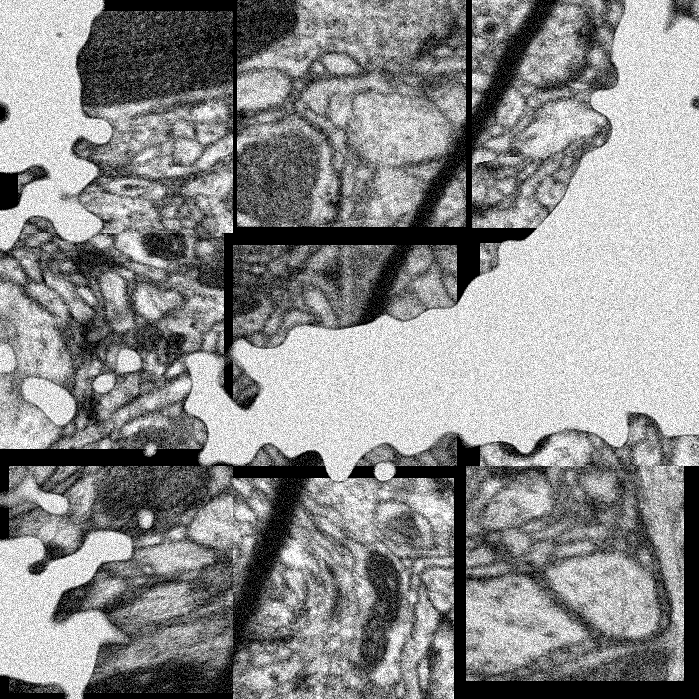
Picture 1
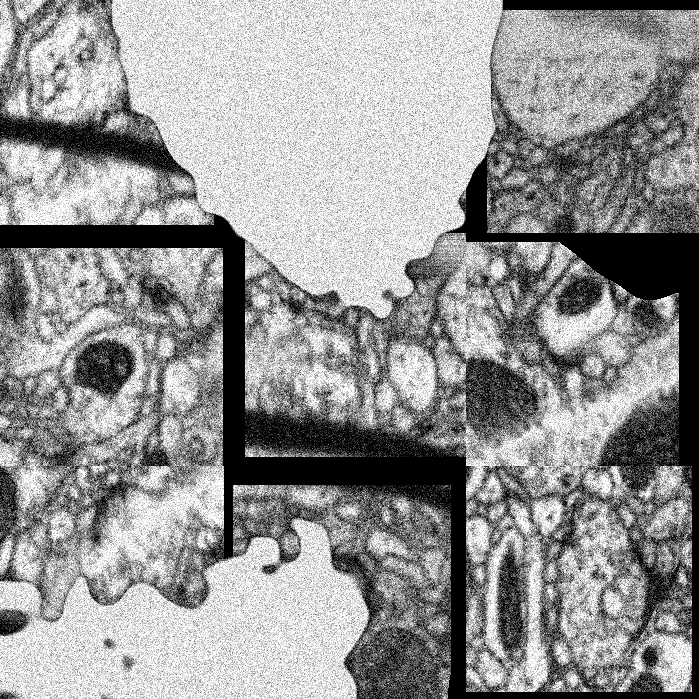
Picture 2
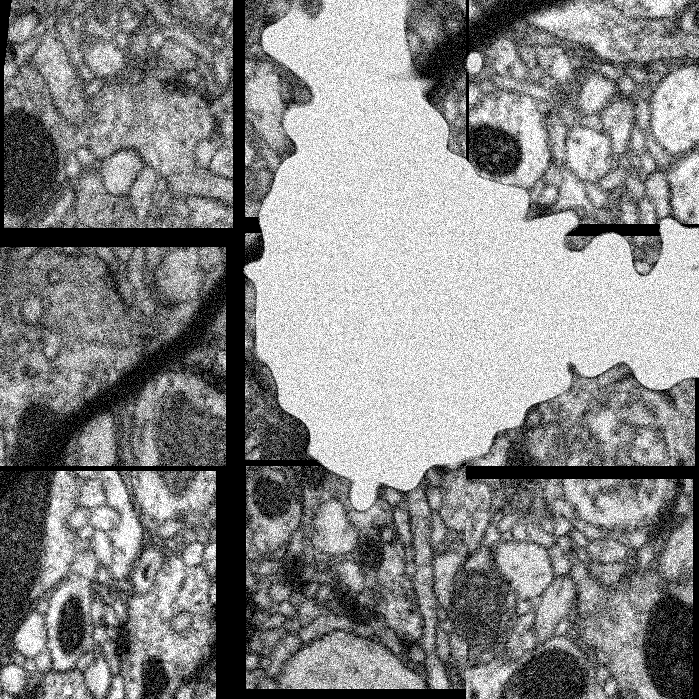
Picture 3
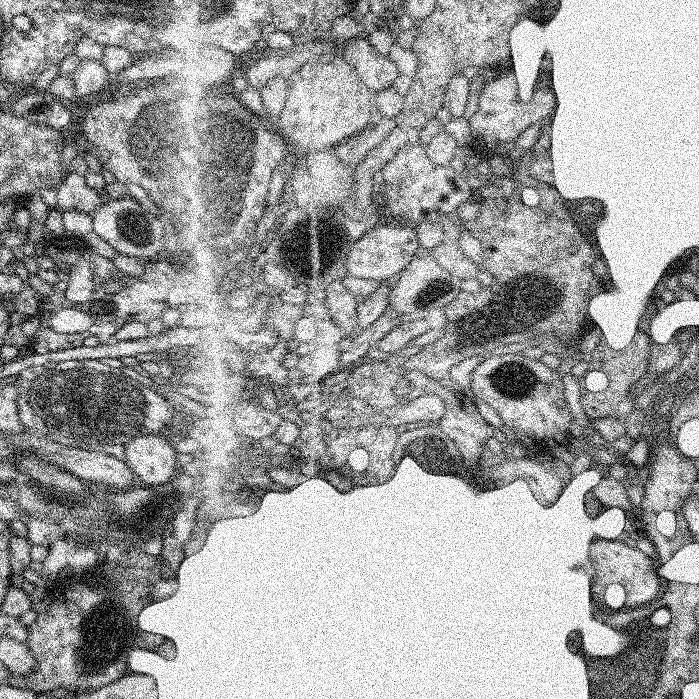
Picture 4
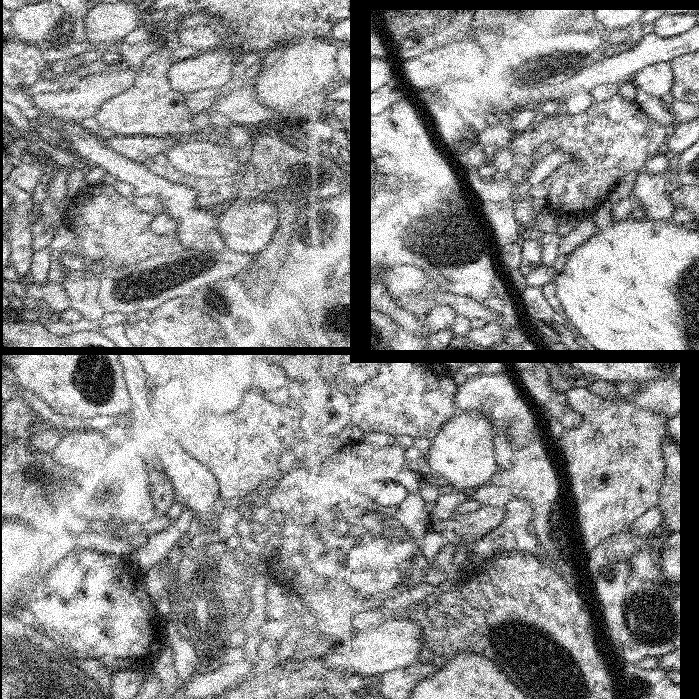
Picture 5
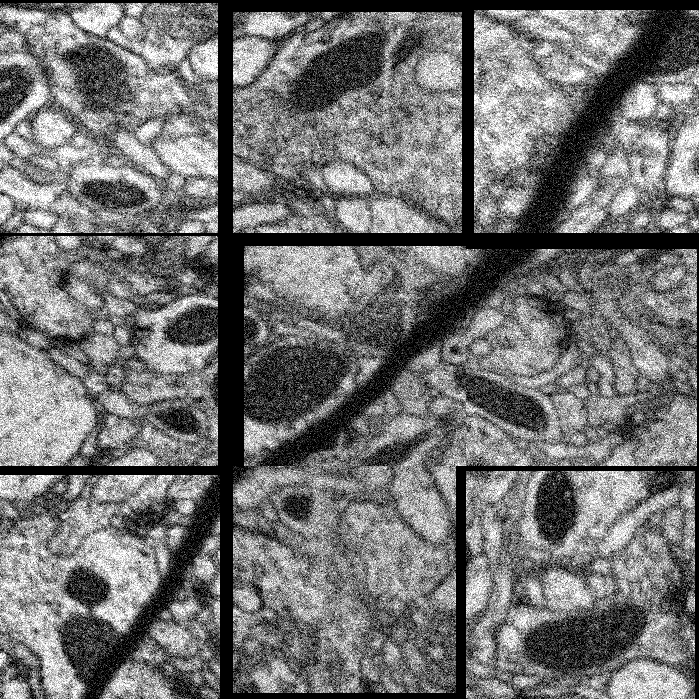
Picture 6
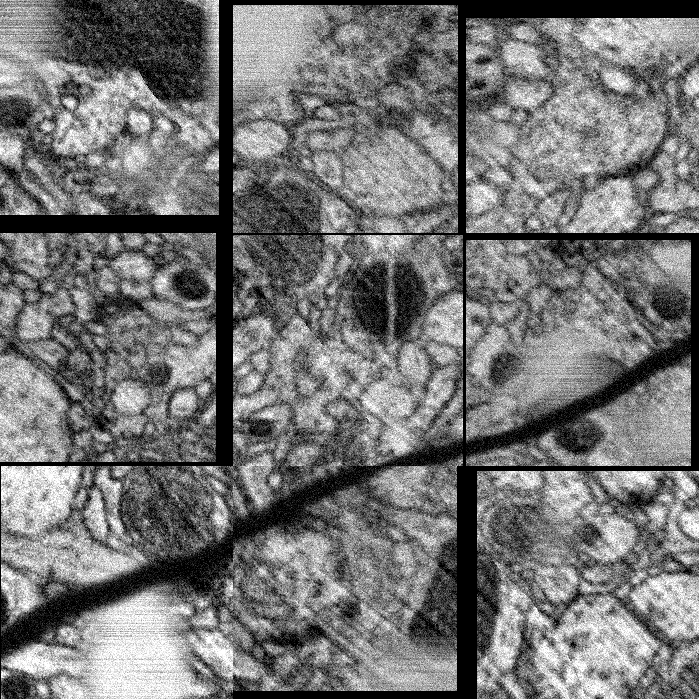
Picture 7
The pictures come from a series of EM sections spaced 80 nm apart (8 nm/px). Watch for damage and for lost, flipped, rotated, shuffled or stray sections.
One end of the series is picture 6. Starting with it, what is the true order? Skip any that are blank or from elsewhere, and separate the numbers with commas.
6, 5, 2, 3, 1, 4, 7

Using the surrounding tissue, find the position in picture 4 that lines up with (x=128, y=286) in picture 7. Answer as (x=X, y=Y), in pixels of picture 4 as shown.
(x=73, y=223)

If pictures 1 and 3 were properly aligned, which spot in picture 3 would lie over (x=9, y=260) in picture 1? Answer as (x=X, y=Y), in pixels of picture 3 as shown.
(x=277, y=656)

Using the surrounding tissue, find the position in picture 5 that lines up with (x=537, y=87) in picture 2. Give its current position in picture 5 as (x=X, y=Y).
(x=614, y=281)

